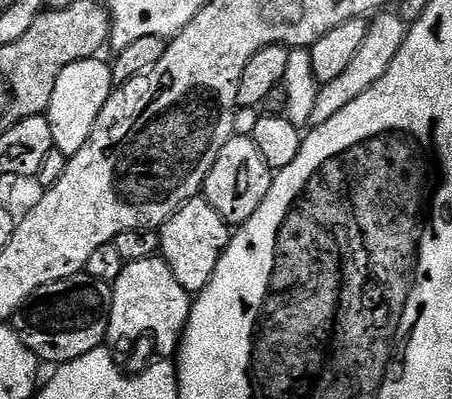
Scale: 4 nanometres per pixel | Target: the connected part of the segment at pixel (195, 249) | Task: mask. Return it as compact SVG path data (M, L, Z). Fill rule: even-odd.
M202 195L191 197L186 204L178 207L170 219L166 219L158 230L160 234L159 256L168 264L170 271L174 271L174 279L182 283L182 287L189 295L199 295L210 283L214 275L214 267L218 267L218 259L228 246L228 240L233 235L233 230L210 207L208 200Z

